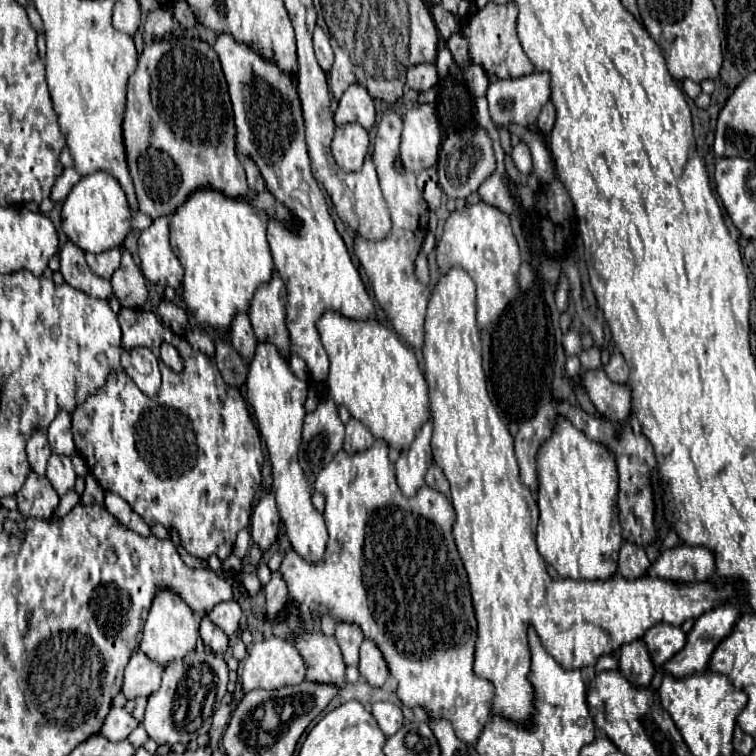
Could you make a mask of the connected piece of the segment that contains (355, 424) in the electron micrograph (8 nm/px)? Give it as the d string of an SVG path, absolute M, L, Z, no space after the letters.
M349 419L349 423L345 425L347 433L345 433L345 445L343 449L347 453L361 453L365 449L369 449L373 445L373 435L371 431L357 419Z

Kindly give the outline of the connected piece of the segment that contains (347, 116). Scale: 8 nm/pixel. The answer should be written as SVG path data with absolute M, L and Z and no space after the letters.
M351 85L341 101L339 107L335 111L335 125L343 125L343 123L361 123L367 131L375 125L375 105L371 95L367 93L367 89L363 85Z

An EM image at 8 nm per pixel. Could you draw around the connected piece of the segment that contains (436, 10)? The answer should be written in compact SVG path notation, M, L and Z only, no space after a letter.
M441 3L435 5L431 13L433 13L433 19L435 19L435 25L437 25L439 33L441 33L445 39L457 31L457 23L455 23L453 15L451 15L447 9L443 9Z

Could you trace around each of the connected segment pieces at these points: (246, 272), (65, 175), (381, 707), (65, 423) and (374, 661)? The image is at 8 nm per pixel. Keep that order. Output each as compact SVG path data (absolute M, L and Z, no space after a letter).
M213 189L195 191L185 205L181 205L171 215L171 247L185 267L183 279L183 299L187 309L201 325L211 325L219 331L229 331L237 313L247 313L251 305L251 297L255 289L267 281L271 281L275 265L271 259L271 251L267 245L267 221L257 215L251 205L243 199L227 199L223 193Z
M65 167L65 169L63 169L63 173L59 175L59 179L57 179L57 181L55 181L55 185L53 185L51 199L53 199L55 203L63 201L63 199L67 197L67 193L73 189L73 185L75 185L79 179L81 179L81 175L79 175L73 167Z
M375 703L371 713L373 713L373 717L375 717L375 721L385 737L395 735L403 725L401 707L397 707L393 703Z
M61 411L55 417L55 421L47 427L47 441L53 453L71 455L75 451L73 433L71 433L71 415L67 411Z
M365 639L361 643L361 659L359 659L359 671L365 677L365 681L371 687L381 687L389 675L387 663L377 649L377 645L371 639Z

